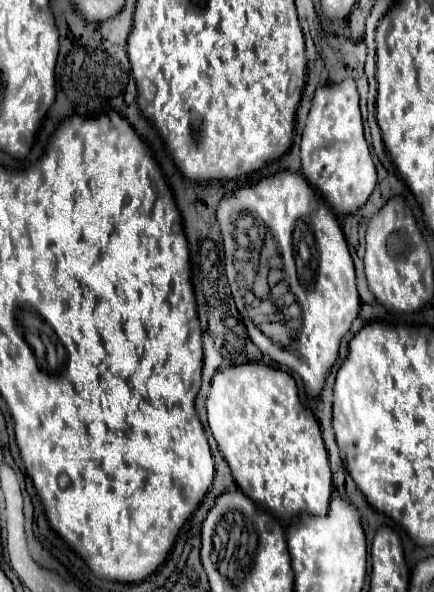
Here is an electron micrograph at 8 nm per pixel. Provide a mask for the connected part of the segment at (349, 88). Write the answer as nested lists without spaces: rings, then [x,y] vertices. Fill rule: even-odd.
[[[353,79],[315,89],[301,141],[301,171],[341,215],[359,209],[377,185],[377,169],[363,135],[359,93]]]

